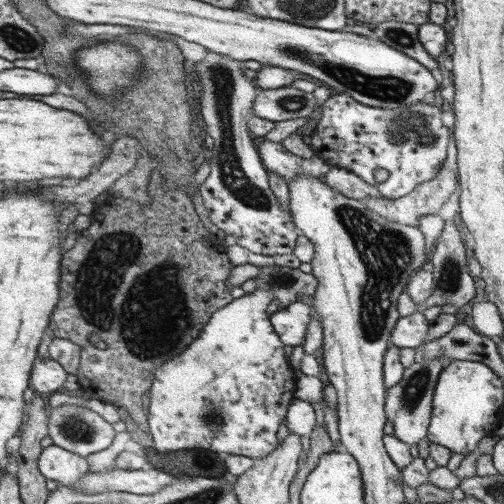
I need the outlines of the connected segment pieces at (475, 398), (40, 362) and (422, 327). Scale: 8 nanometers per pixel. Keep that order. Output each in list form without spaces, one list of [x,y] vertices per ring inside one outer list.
[[[452,360],[439,373],[433,389],[427,440],[465,456],[477,450],[479,440],[499,425],[497,413],[501,412],[501,404],[501,378],[489,366],[470,360]]]
[[[37,355],[37,361],[33,361],[29,376],[29,384],[33,390],[37,390],[38,393],[53,393],[63,386],[65,379],[66,372],[59,363],[49,357]]]
[[[421,312],[403,316],[397,319],[397,325],[393,325],[389,342],[398,348],[415,348],[425,342],[425,334],[429,334],[429,325],[431,322],[426,320]]]

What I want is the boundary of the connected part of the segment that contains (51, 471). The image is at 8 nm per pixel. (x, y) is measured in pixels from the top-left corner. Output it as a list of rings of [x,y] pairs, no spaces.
[[[54,444],[40,451],[37,457],[37,467],[45,480],[54,480],[58,486],[70,486],[88,471],[86,457]]]

